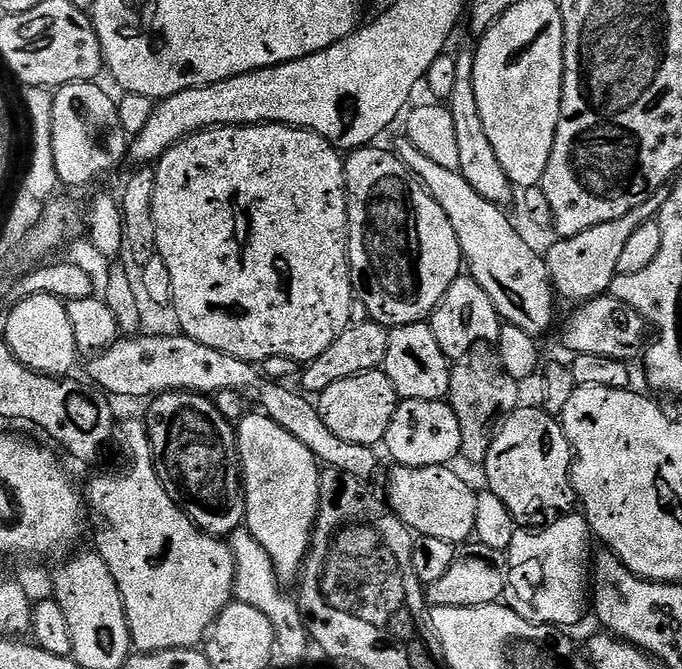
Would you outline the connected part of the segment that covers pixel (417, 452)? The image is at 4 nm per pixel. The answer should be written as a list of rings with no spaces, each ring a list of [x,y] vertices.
[[[400,400],[390,422],[390,430],[386,430],[382,444],[383,447],[388,447],[389,454],[396,459],[395,463],[399,466],[448,466],[453,463],[452,459],[460,456],[462,430],[458,426],[454,410],[444,400]]]

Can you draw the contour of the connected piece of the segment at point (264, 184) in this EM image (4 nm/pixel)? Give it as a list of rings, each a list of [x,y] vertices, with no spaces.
[[[229,124],[205,128],[203,132],[184,137],[160,157],[154,168],[154,226],[158,230],[156,251],[170,270],[174,285],[171,307],[176,308],[176,320],[183,335],[246,361],[259,362],[271,356],[285,356],[288,360],[307,362],[318,358],[318,354],[322,354],[322,350],[326,350],[338,334],[349,328],[354,320],[354,293],[352,271],[348,265],[348,188],[344,185],[344,161],[345,157],[317,132],[289,128],[287,124]]]

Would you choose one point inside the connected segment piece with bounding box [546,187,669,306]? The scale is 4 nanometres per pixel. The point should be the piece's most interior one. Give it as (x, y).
(582, 267)

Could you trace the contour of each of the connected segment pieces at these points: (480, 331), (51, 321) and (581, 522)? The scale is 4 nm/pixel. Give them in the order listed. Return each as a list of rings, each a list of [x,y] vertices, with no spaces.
[[[462,274],[452,283],[430,317],[434,338],[438,338],[442,354],[446,354],[452,362],[461,360],[471,348],[479,344],[495,345],[501,323],[494,302],[490,302],[490,294],[486,294],[486,290],[482,290],[482,286],[478,286],[478,282],[468,274]]]
[[[50,294],[25,296],[15,301],[12,313],[4,324],[2,338],[10,350],[27,368],[34,368],[43,376],[67,377],[76,364],[76,339],[74,326],[70,326],[67,303]]]
[[[572,512],[534,532],[518,528],[507,550],[508,587],[503,601],[516,614],[535,624],[567,628],[581,622],[590,604],[592,549],[587,519]]]

